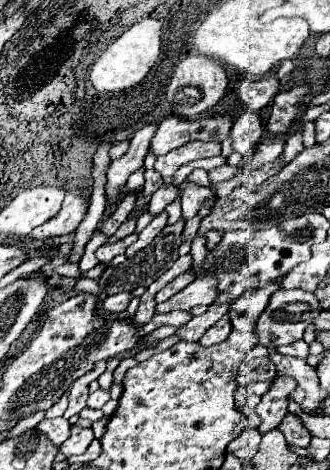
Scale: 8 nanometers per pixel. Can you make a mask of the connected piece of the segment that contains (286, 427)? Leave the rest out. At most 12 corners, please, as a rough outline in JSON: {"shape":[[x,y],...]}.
{"shape":[[288,413],[278,429],[290,445],[306,447],[308,429],[302,419]]}

